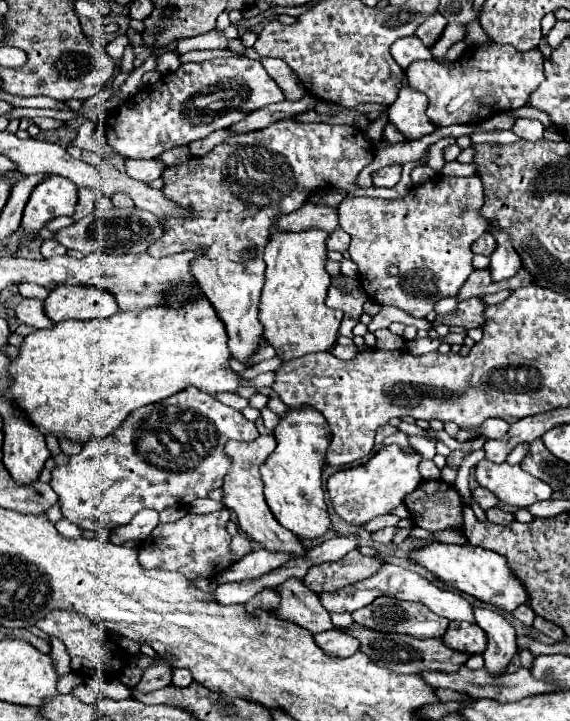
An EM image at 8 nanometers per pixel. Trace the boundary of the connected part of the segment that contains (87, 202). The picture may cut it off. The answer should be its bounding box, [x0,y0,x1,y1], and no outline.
[72,188,102,220]

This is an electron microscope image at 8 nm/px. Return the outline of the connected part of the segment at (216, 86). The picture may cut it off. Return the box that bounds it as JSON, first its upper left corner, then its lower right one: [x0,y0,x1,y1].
[106,56,284,158]

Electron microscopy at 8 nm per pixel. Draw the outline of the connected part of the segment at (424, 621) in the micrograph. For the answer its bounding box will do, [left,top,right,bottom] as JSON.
[352,596,450,638]

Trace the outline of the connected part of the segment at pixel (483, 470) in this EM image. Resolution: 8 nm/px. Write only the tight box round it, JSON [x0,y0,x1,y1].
[474,460,552,508]

